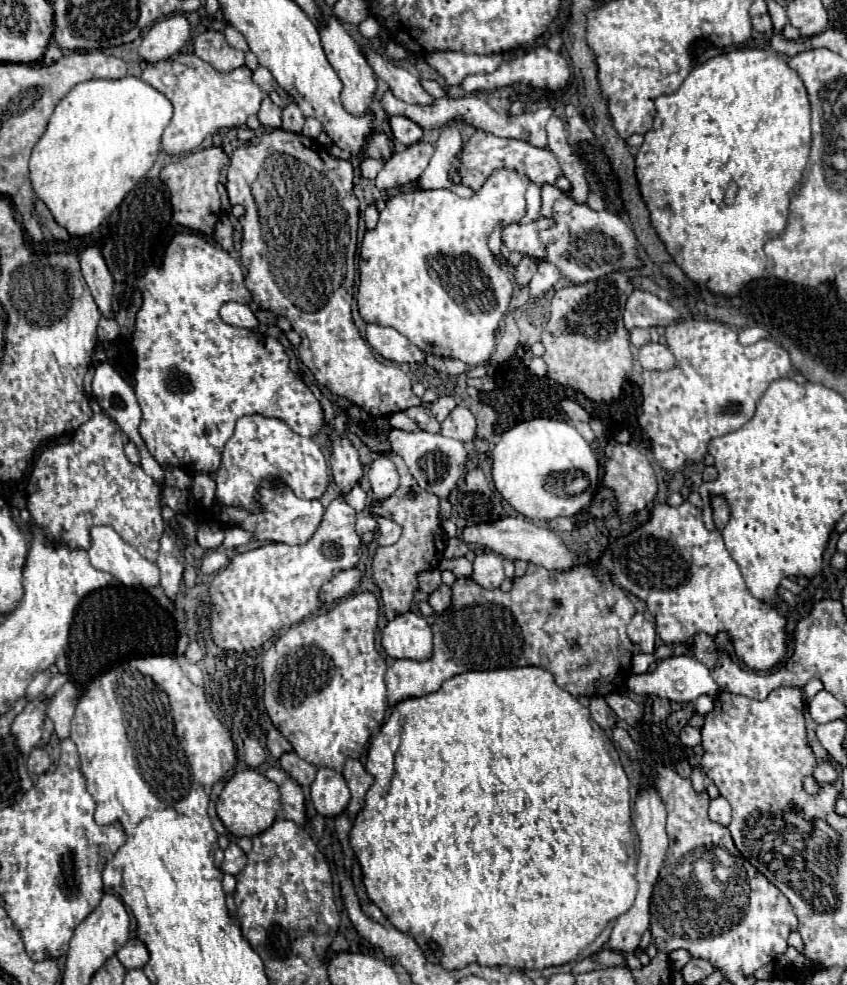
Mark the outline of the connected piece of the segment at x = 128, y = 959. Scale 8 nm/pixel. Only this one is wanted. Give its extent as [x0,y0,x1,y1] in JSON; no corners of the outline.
[117,939,149,969]

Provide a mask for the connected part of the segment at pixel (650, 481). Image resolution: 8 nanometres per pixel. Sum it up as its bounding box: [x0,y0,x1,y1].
[603,445,657,519]

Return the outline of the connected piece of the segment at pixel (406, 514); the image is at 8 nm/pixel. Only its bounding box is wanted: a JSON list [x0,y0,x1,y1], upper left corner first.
[373,455,445,619]

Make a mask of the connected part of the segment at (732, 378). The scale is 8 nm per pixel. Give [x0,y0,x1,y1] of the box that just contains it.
[639,319,793,471]

